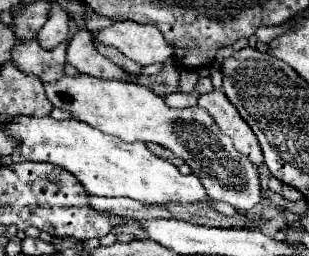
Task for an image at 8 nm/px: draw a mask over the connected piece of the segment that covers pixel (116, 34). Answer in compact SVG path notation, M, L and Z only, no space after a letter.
M116 21L112 27L98 31L96 37L104 45L112 45L120 49L128 59L140 65L164 63L174 53L174 47L152 25Z

